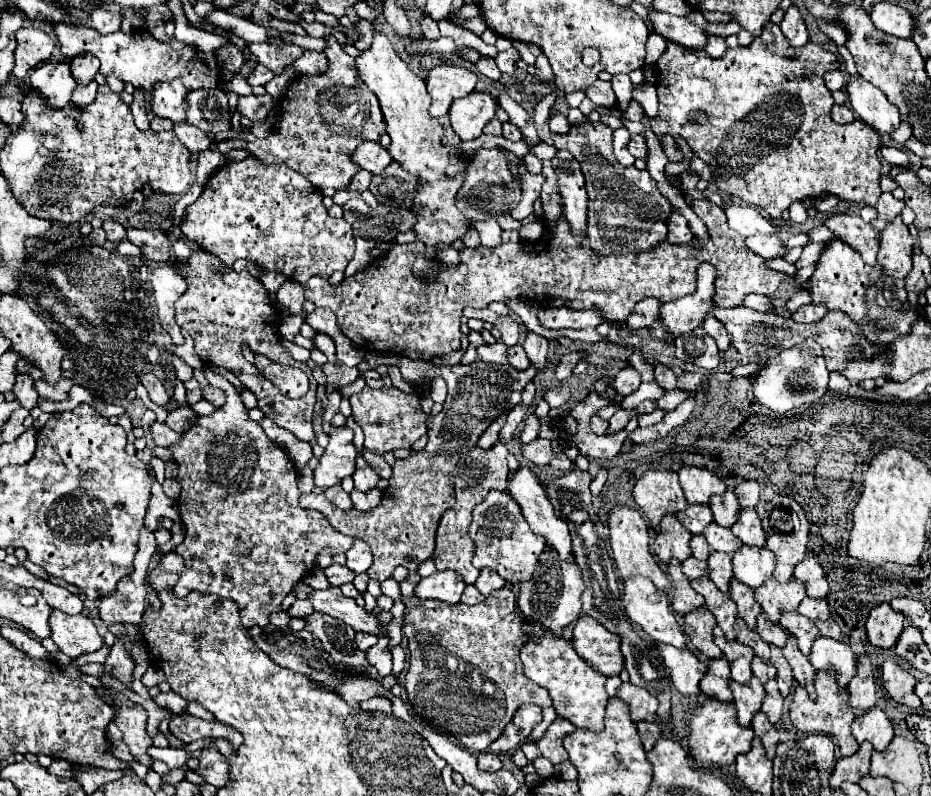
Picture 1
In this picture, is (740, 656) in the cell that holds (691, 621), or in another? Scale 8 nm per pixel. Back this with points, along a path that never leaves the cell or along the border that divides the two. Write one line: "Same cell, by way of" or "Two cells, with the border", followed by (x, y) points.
Two cells, with the border (718, 626), (715, 627), (713, 635), (717, 647), (721, 649), (724, 656)

